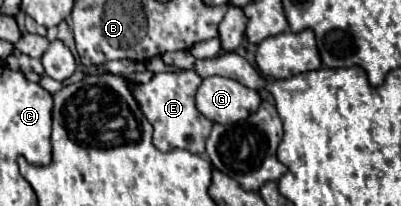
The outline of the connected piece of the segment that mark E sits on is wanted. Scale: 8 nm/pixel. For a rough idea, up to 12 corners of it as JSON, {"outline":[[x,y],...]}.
{"outline":[[155,73],[133,83],[161,151],[205,153],[213,123],[195,109],[201,77]]}

